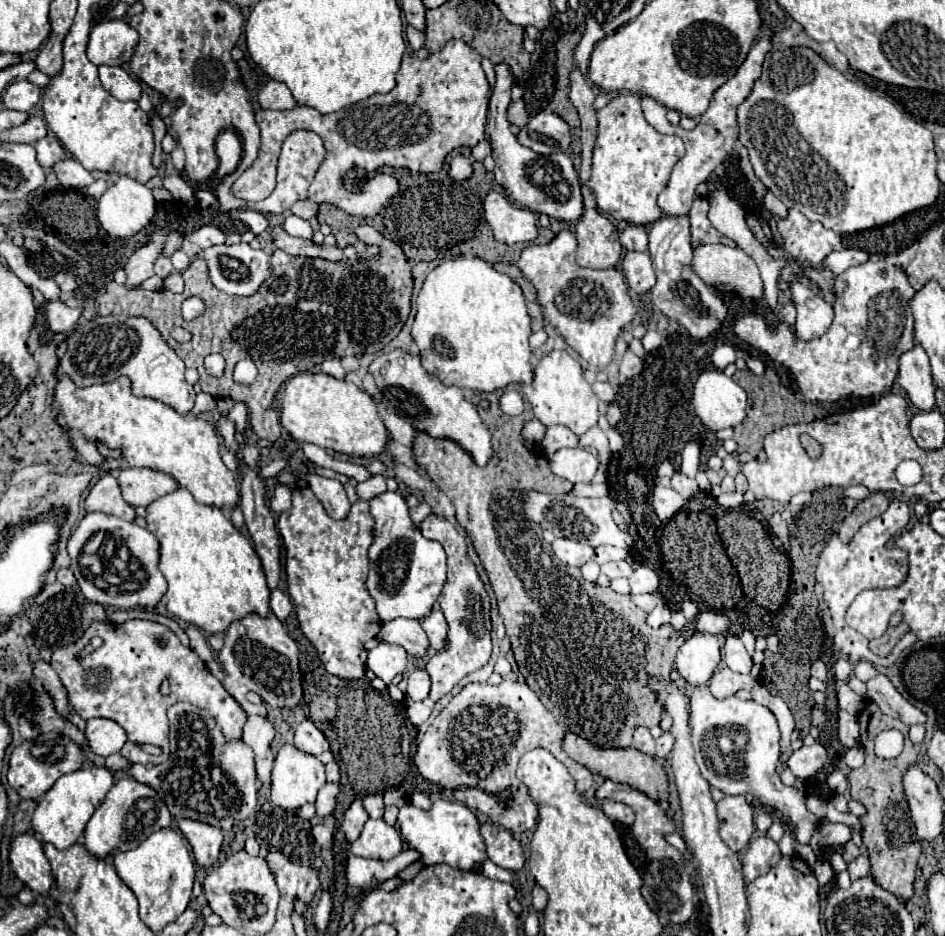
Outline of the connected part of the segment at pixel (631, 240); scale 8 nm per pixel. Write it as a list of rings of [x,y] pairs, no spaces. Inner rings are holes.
[[[629,224],[627,228],[623,228],[619,232],[619,238],[621,238],[621,244],[623,244],[625,250],[647,252],[647,228]]]

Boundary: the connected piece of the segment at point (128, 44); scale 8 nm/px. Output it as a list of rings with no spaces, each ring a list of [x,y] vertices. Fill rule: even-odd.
[[[123,20],[99,22],[91,28],[87,58],[95,64],[107,66],[123,66],[131,60],[133,48],[139,42],[139,34]]]

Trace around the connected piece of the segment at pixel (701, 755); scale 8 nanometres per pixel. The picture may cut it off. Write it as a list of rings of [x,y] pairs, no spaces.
[[[677,670],[671,672],[671,678],[691,702],[693,748],[703,778],[725,794],[753,794],[761,804],[779,810],[797,828],[797,840],[801,844],[809,844],[819,822],[815,814],[807,810],[803,796],[795,788],[783,786],[775,772],[779,762],[779,728],[773,712],[753,700],[745,702],[735,696],[717,700],[709,692],[709,686],[691,686]]]

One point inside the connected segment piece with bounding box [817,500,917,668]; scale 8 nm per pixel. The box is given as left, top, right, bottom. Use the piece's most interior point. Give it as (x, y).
(870, 560)

